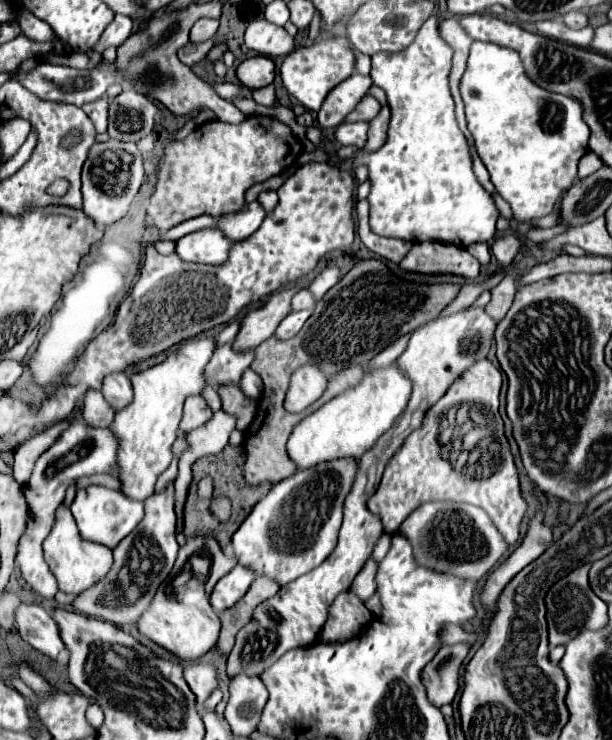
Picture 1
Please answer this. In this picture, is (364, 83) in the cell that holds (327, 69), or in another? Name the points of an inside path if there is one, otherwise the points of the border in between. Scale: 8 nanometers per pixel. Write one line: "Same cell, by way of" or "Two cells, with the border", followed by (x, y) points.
Two cells, with the border (317, 115), (330, 90), (340, 84), (342, 80), (349, 78), (355, 71)

